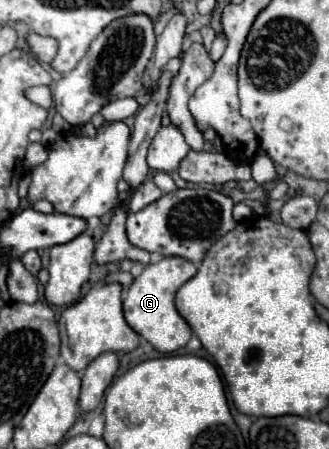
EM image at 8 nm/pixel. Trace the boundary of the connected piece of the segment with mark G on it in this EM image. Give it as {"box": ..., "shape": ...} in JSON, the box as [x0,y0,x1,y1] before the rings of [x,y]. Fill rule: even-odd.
{"box":[124,256,196,354],"shape":[[[168,256],[156,264],[148,264],[144,272],[132,282],[128,296],[124,300],[124,318],[128,326],[142,338],[146,338],[158,352],[170,354],[184,348],[192,336],[186,320],[176,312],[174,294],[176,290],[196,274],[196,266],[184,258]]]}

